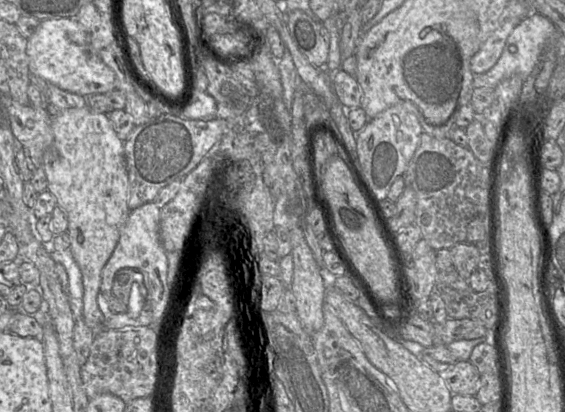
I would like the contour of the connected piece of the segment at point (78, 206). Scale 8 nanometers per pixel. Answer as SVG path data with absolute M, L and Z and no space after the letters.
M88 106L57 112L51 117L51 127L53 142L44 152L42 168L47 177L47 190L68 218L70 251L80 269L84 289L83 317L96 336L106 329L97 303L102 269L131 211L124 142L118 138L107 114L97 113Z

